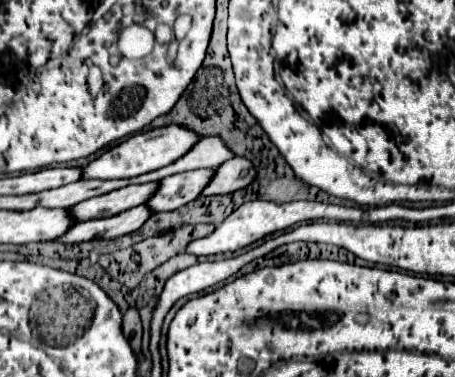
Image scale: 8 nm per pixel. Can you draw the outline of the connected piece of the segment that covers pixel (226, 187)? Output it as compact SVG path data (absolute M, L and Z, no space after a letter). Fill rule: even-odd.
M234 156L232 160L218 166L216 176L210 180L208 188L204 188L202 196L216 196L216 194L232 194L240 188L246 188L254 182L256 168L248 158Z

